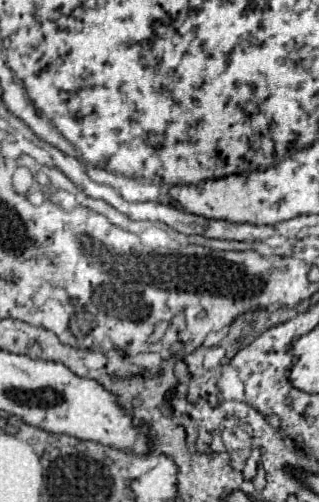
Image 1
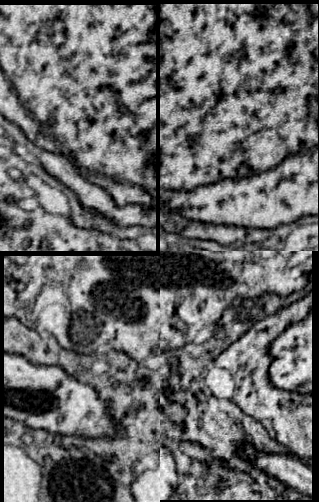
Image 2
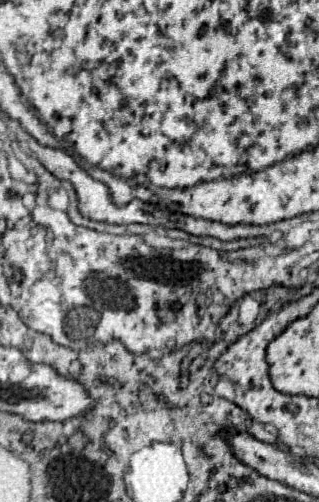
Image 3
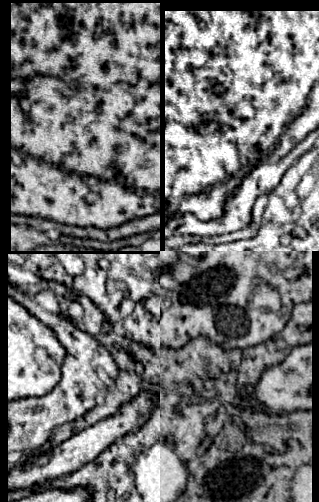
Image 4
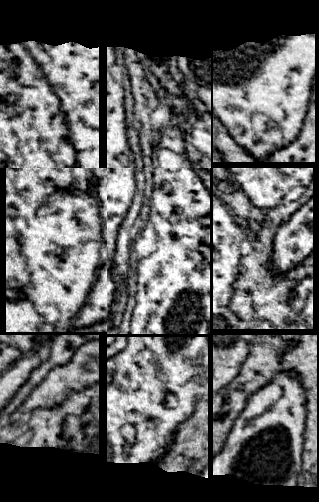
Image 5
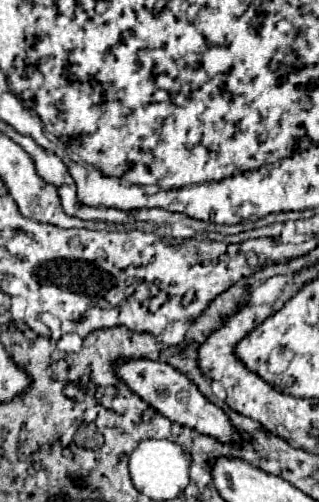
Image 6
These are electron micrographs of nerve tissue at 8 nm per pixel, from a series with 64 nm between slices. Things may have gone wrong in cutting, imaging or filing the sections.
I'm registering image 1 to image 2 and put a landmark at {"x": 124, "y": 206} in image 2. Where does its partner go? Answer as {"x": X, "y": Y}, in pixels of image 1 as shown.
{"x": 128, "y": 202}

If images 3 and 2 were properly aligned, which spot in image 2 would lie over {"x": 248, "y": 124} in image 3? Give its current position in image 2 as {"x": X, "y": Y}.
{"x": 247, "y": 127}

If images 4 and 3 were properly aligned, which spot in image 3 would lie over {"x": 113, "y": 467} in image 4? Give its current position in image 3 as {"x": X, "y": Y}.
{"x": 212, "y": 464}

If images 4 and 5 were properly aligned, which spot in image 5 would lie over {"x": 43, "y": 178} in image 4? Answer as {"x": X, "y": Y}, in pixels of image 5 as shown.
{"x": 83, "y": 122}

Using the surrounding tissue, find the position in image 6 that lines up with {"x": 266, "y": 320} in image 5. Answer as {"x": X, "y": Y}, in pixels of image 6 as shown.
{"x": 90, "y": 368}

